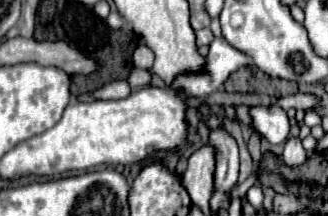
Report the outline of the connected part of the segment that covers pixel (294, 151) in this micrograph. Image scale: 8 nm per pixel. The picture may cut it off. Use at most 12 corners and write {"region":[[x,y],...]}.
{"region":[[287,139],[283,161],[299,167],[307,159],[301,139]]}

